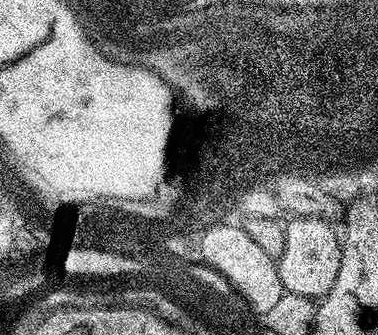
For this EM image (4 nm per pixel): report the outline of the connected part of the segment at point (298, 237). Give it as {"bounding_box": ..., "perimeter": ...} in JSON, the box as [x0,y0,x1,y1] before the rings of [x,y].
{"bounding_box":[277,217,343,301],"perimeter":[[[323,217],[292,218],[290,222],[286,224],[285,253],[281,253],[277,260],[283,290],[316,301],[322,300],[333,289],[337,269],[341,269],[343,248],[340,232],[335,232]]]}

